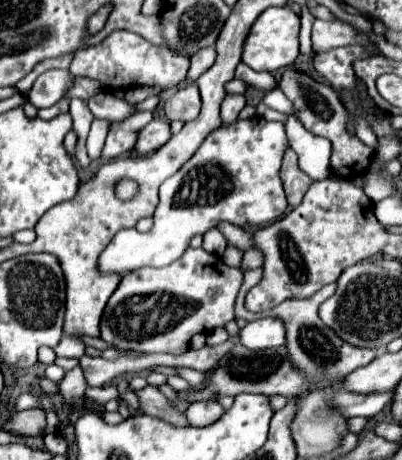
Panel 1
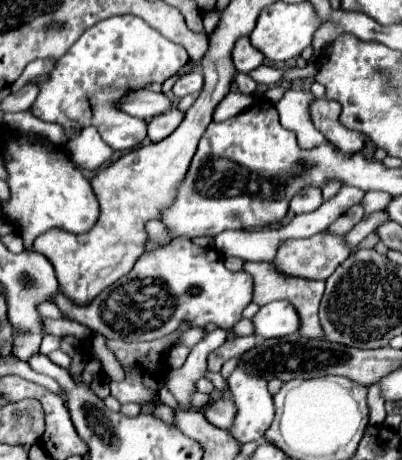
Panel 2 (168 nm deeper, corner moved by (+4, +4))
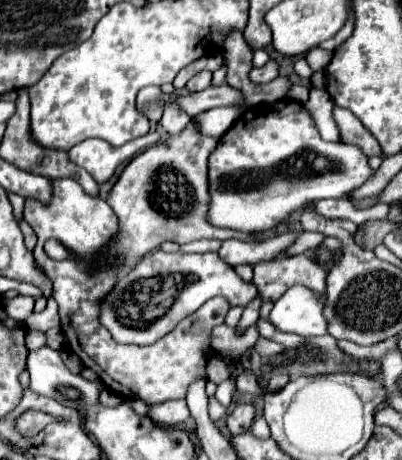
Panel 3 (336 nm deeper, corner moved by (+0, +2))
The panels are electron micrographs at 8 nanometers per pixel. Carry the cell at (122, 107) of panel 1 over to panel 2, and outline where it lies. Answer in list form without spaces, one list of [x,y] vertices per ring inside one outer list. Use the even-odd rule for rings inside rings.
[[[134,90],[118,100],[118,108],[130,116],[136,116],[148,122],[150,118],[170,110],[170,100],[160,92]]]

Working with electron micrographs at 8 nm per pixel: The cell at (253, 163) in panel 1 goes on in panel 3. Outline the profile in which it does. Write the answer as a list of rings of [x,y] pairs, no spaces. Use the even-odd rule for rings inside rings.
[[[280,100],[276,104],[262,104],[248,108],[238,122],[220,138],[216,150],[210,156],[210,212],[208,220],[220,228],[232,228],[240,232],[262,232],[276,228],[292,212],[304,204],[322,198],[342,198],[346,192],[362,186],[374,170],[368,166],[368,158],[360,154],[356,146],[324,142],[310,112],[296,100]],[[318,160],[326,160],[318,166]],[[324,166],[324,168],[322,168]]]

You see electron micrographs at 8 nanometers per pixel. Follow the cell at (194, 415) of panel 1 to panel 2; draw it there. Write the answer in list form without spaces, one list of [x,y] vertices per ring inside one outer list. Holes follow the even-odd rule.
[[[218,398],[212,400],[202,414],[206,416],[206,420],[210,424],[214,424],[216,428],[230,428],[232,420],[234,420],[234,402],[230,398]]]

